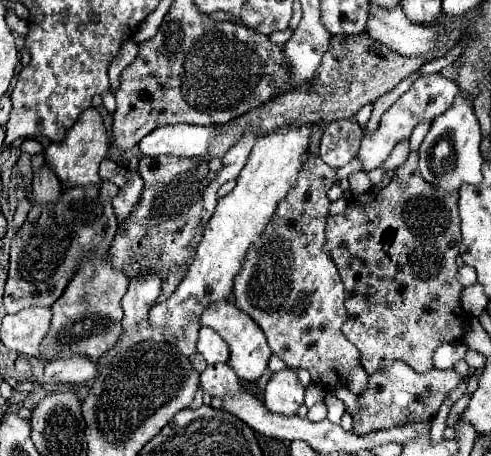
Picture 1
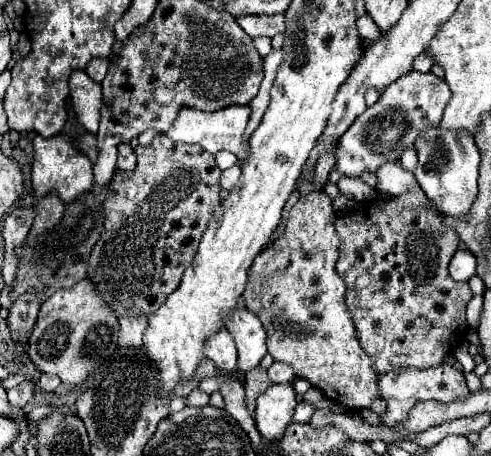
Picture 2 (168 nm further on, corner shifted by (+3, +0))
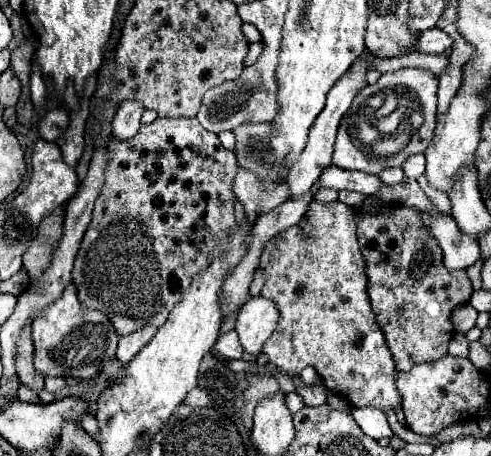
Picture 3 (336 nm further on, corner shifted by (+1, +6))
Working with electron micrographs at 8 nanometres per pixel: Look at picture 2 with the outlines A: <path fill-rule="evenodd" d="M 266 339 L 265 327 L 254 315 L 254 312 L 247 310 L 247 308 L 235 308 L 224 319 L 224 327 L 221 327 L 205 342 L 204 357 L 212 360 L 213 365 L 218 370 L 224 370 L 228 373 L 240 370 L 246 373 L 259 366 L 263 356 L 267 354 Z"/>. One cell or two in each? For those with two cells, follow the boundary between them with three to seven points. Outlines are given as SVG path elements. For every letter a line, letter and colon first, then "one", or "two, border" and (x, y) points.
A: two, border (223, 327), (230, 333), (235, 345), (237, 353), (236, 369)

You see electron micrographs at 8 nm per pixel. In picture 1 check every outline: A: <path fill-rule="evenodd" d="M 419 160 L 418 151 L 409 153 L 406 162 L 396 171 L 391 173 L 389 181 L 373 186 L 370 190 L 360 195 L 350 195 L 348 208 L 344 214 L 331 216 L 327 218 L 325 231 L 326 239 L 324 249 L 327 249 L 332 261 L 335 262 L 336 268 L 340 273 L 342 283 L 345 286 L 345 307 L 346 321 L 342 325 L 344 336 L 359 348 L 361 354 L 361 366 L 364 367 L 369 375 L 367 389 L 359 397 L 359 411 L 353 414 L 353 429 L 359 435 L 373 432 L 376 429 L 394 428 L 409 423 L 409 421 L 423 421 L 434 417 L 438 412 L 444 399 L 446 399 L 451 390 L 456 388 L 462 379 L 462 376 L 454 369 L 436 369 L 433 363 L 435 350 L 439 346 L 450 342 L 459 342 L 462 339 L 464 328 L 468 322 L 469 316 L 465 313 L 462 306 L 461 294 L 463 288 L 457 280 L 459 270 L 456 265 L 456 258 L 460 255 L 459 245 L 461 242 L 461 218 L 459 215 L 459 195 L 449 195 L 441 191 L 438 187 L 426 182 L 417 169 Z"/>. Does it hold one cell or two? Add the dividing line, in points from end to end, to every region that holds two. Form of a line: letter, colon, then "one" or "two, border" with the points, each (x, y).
A: two, border (434, 367), (428, 371), (418, 372), (404, 361), (394, 360), (369, 375)

